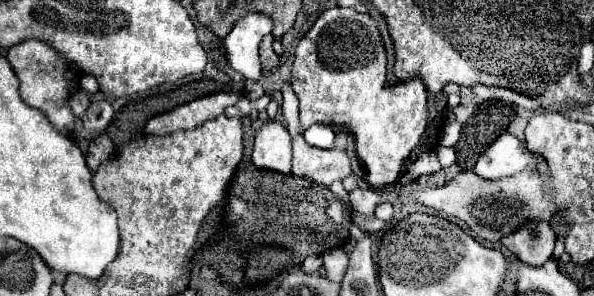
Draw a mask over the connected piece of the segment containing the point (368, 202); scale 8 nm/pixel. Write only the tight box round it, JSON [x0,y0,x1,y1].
[350,187,382,217]

